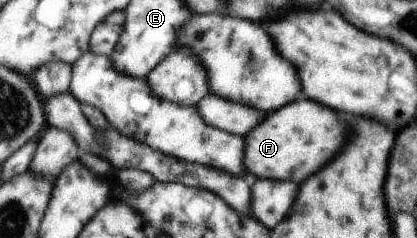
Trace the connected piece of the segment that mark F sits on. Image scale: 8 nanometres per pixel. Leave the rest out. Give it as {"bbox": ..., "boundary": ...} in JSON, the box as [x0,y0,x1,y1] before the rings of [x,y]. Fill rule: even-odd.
{"bbox":[244,99,346,183],"boundary":[[[302,99],[270,113],[248,133],[248,153],[244,157],[244,167],[250,171],[252,178],[256,175],[260,179],[284,179],[302,183],[308,175],[326,165],[344,143],[346,123],[338,121],[336,113],[332,113],[328,107]]]}

